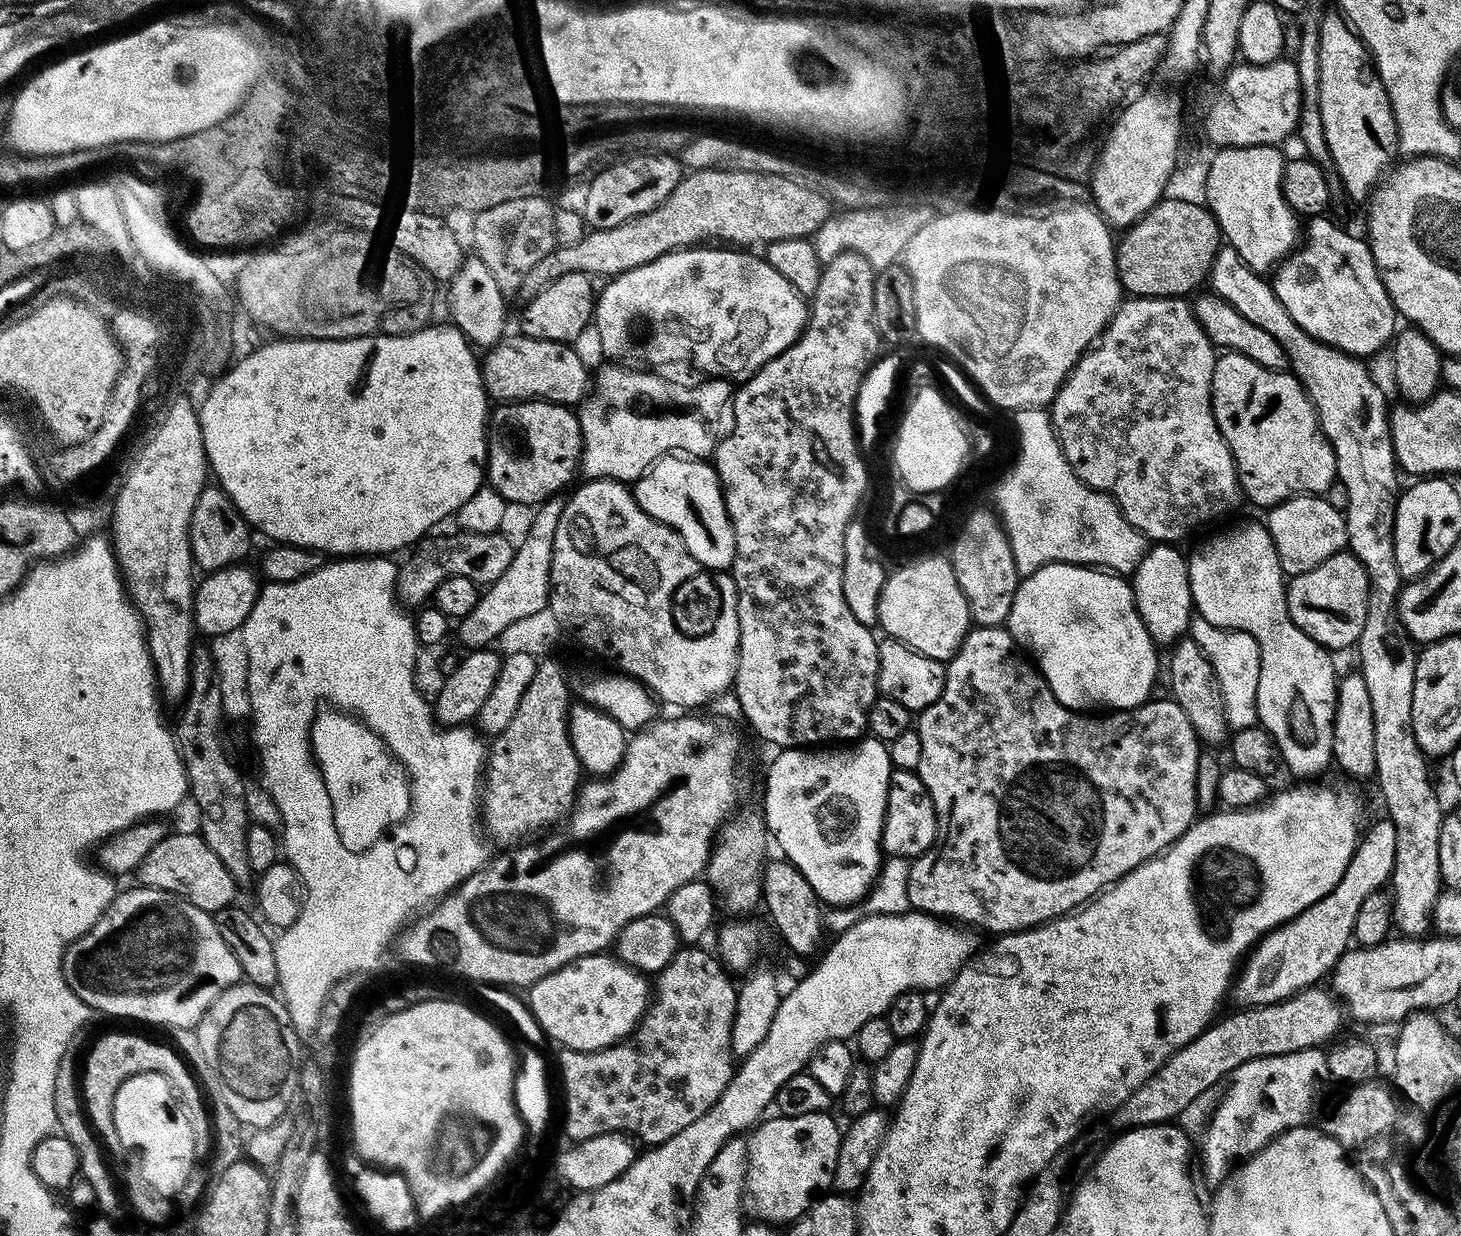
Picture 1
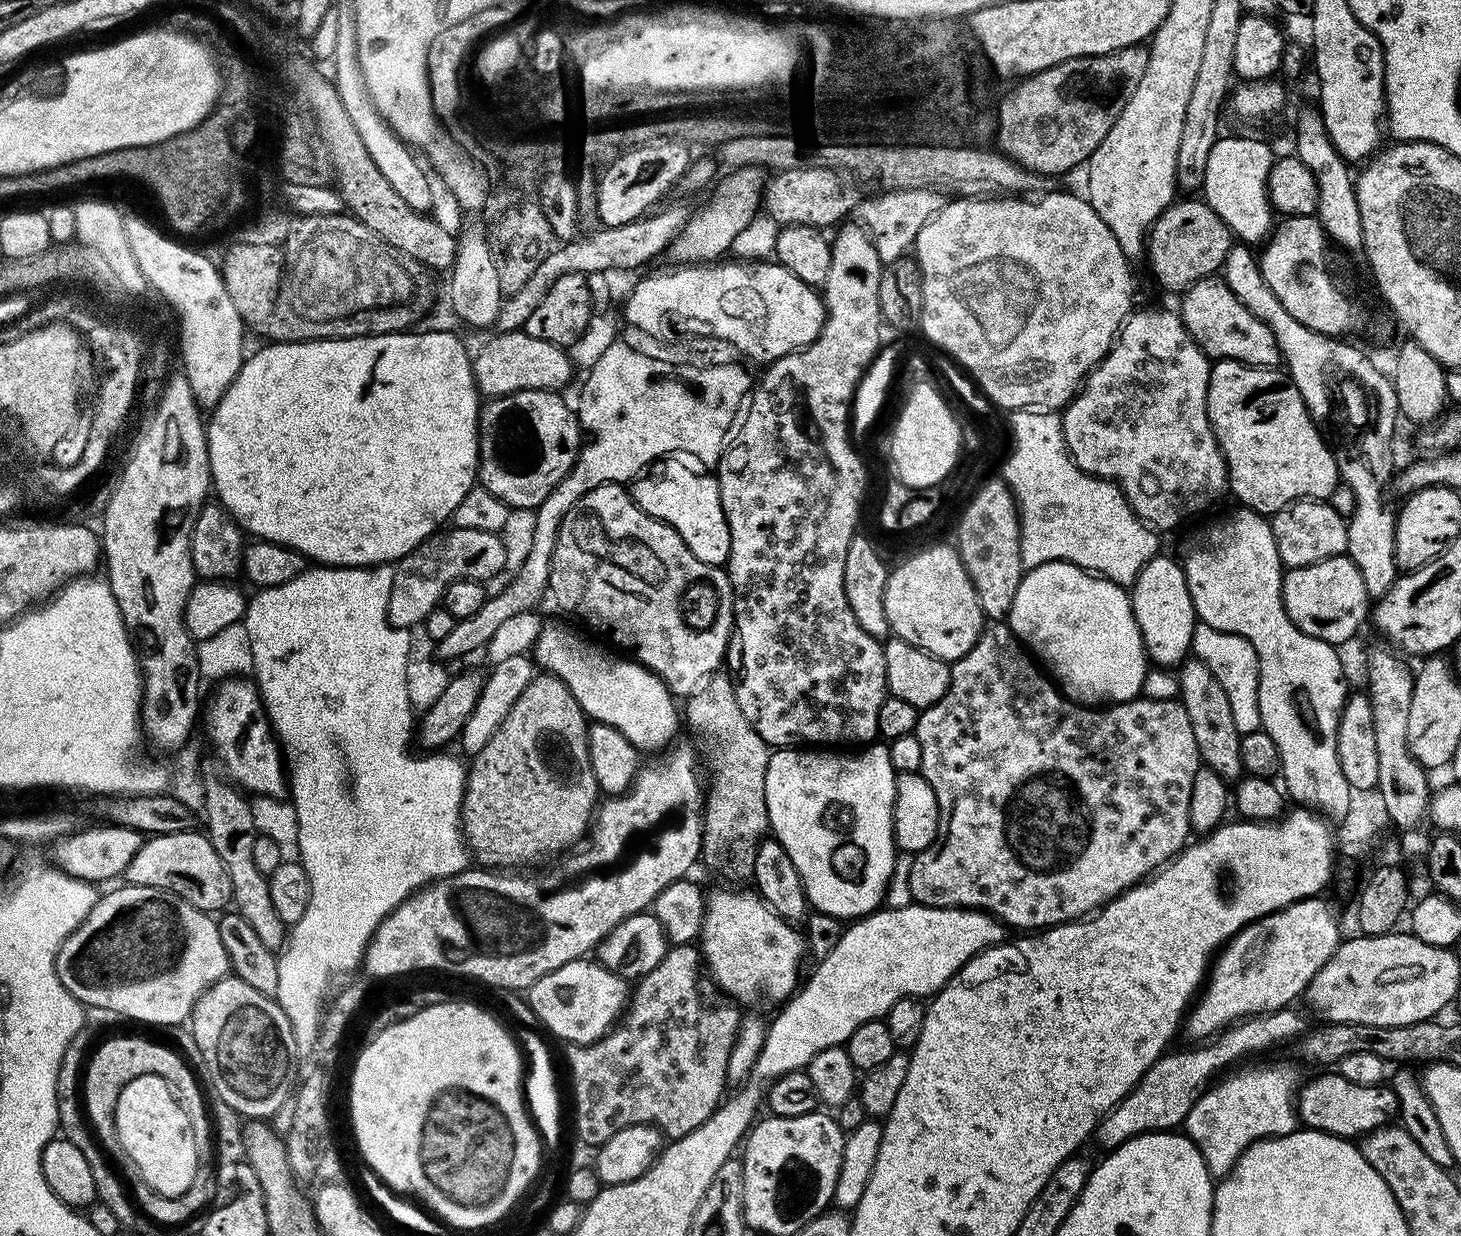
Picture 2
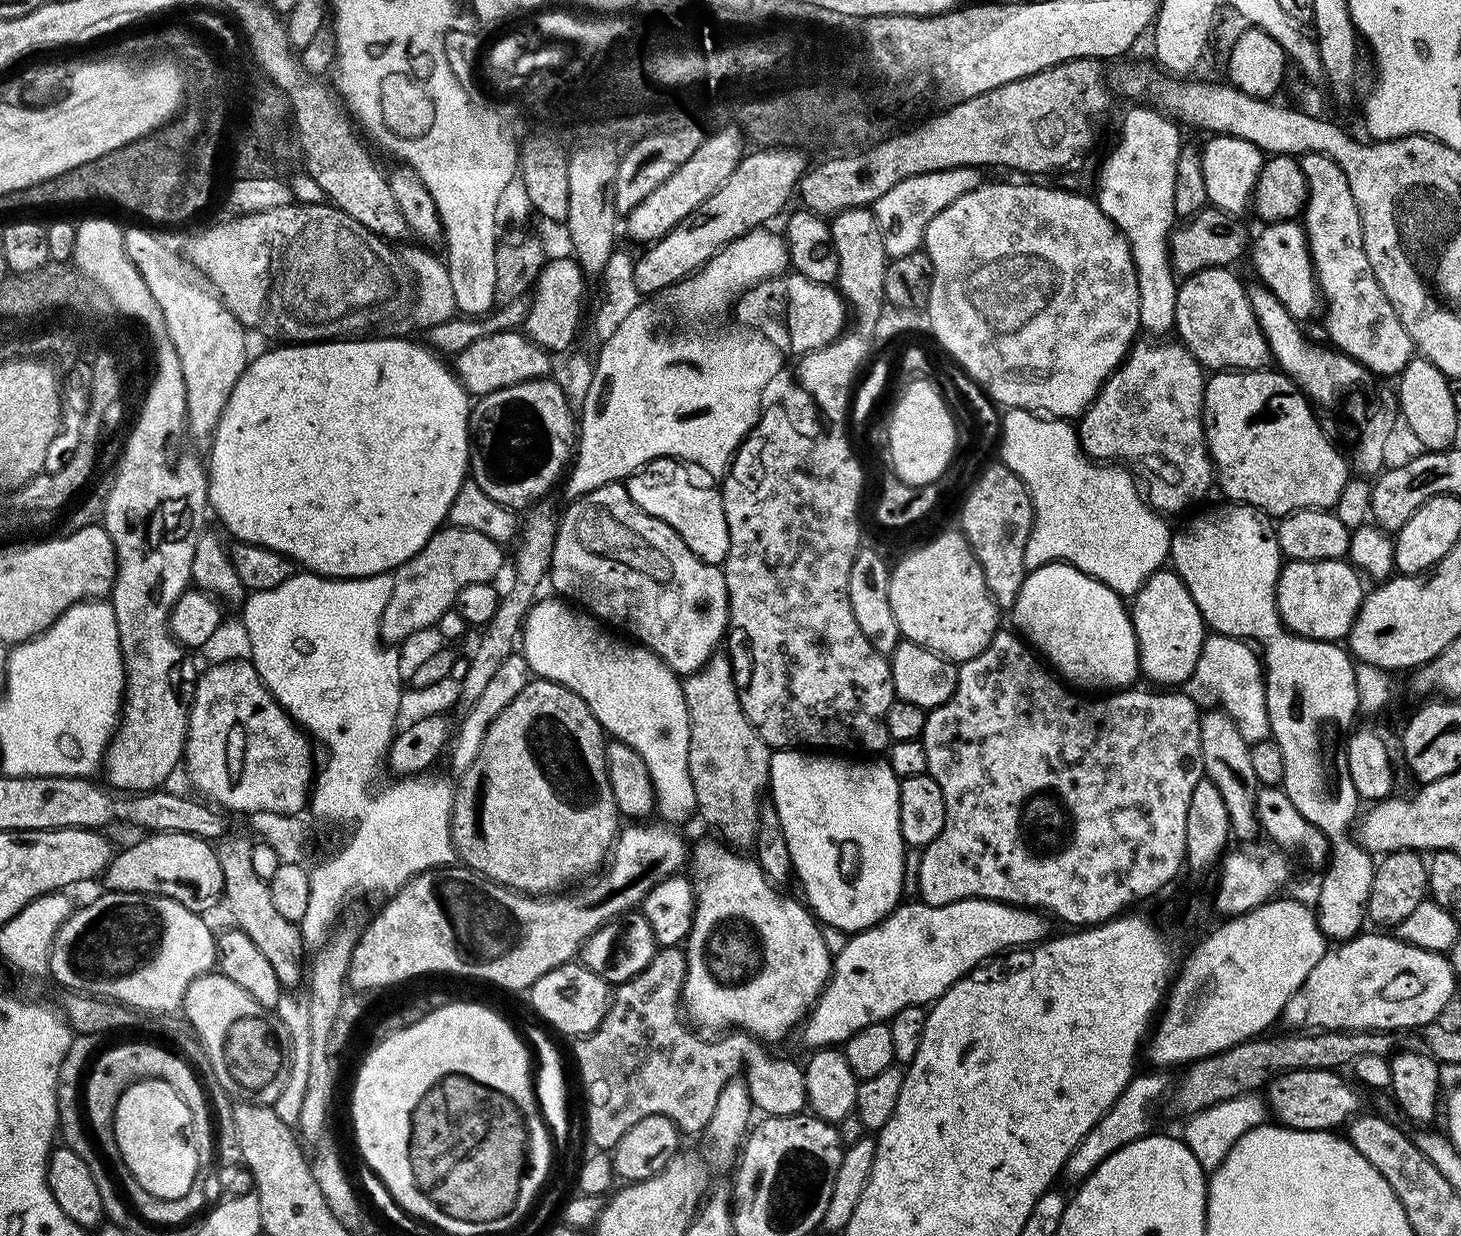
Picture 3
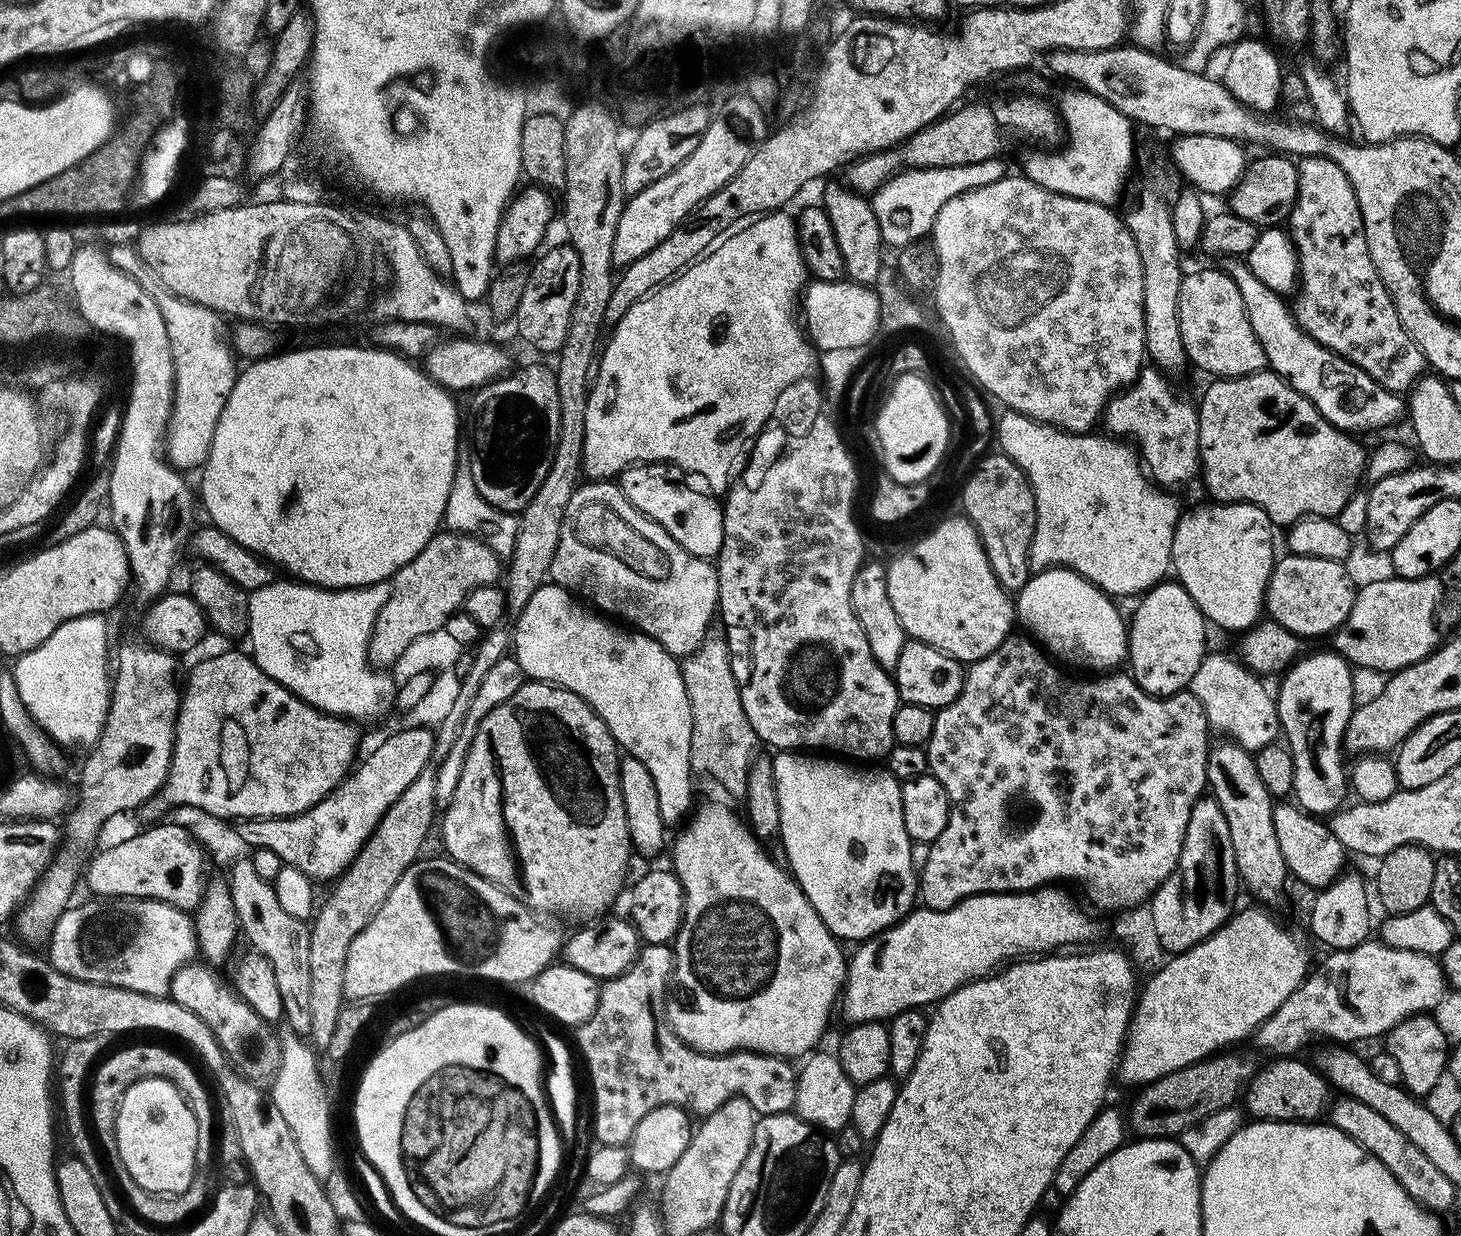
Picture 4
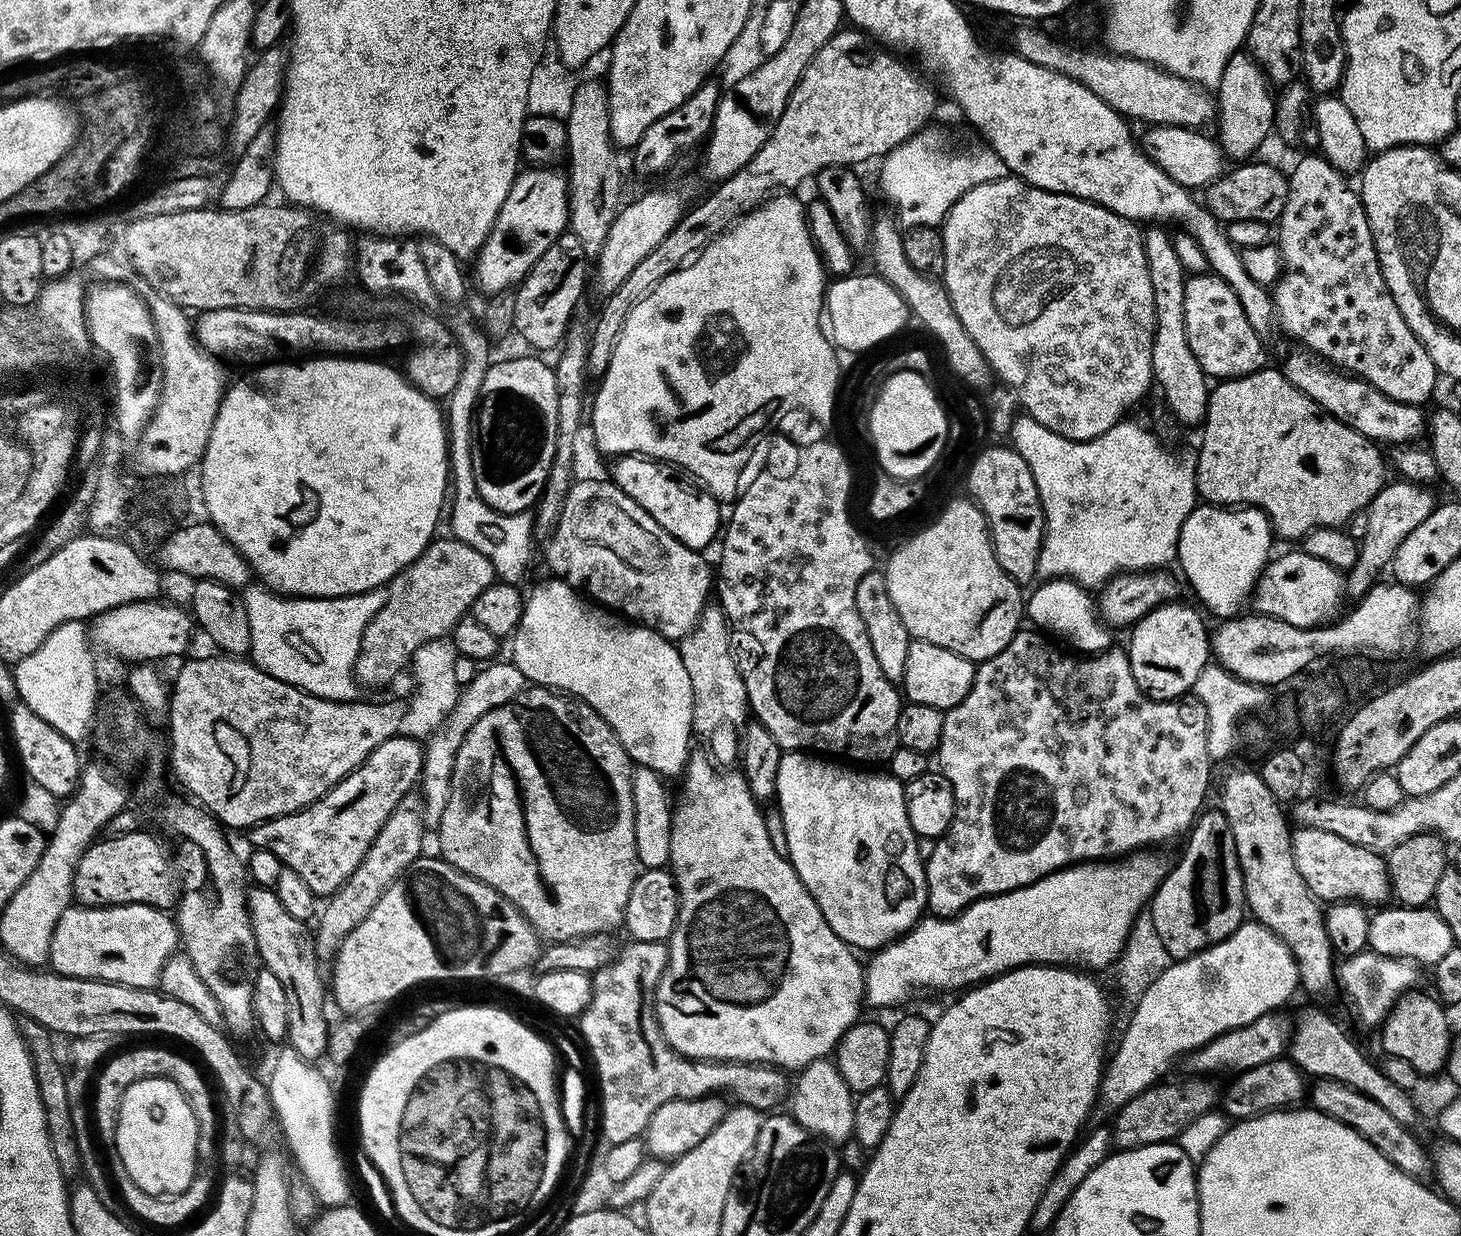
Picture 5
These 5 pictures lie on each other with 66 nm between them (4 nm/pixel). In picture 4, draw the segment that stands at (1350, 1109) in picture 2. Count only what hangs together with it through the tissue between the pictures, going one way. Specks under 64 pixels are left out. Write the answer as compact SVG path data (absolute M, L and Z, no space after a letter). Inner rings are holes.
M1272 1058L1253 1076L1242 1097L1242 1108L1257 1120L1294 1120L1316 1122L1330 1108L1330 1085L1315 1067L1303 1064L1300 1058Z

